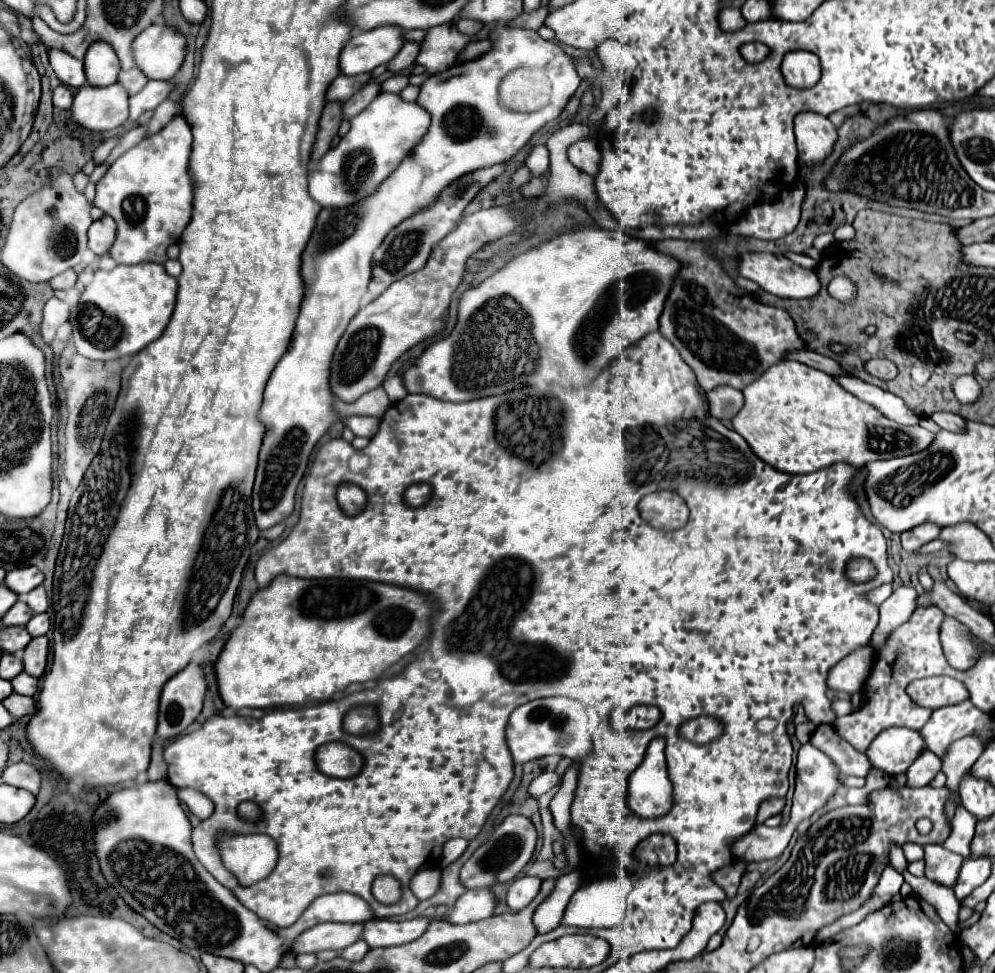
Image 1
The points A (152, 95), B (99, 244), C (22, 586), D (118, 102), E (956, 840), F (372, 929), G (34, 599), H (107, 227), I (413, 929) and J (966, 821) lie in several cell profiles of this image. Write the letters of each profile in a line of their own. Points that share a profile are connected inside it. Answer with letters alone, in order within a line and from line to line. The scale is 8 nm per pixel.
A
B H
C
D
E J
F I
G

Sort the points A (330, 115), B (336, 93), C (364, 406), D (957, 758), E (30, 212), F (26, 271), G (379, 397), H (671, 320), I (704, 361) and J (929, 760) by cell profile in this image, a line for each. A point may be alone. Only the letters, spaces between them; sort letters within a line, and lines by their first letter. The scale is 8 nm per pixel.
A
B
C G
D
E F
H I
J

